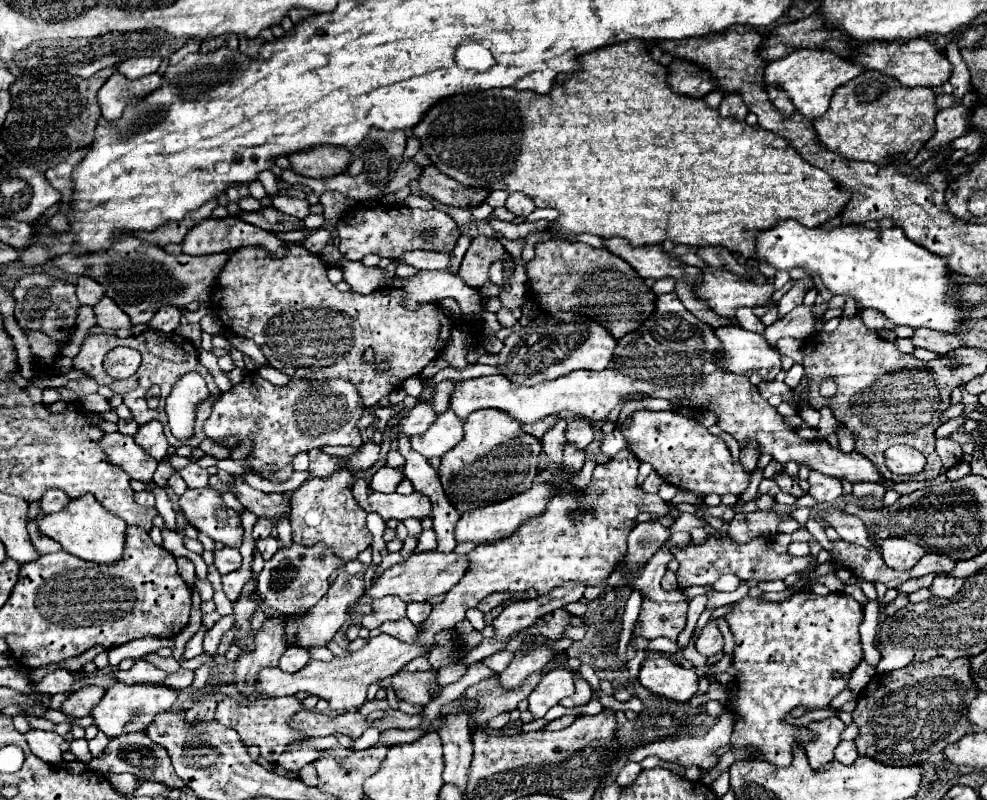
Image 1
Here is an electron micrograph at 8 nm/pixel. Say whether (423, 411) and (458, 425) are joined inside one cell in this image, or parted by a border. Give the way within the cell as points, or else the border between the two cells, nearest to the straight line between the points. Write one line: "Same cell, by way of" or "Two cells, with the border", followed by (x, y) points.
Two cells, with the border (410, 437), (417, 436), (423, 434), (424, 432), (427, 432), (428, 428), (431, 428), (432, 424), (436, 423), (438, 413)

